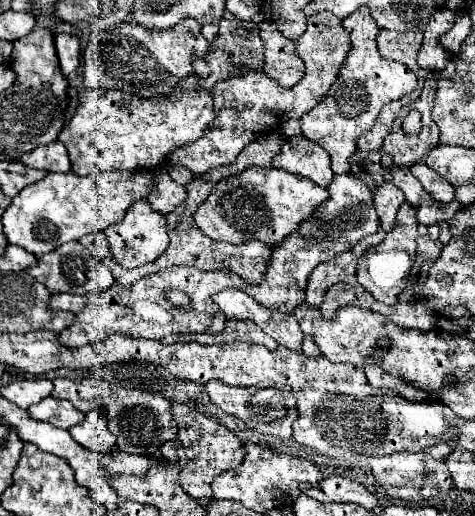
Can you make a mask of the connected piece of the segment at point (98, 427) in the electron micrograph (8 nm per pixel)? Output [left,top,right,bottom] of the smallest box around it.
[69,410,115,452]

